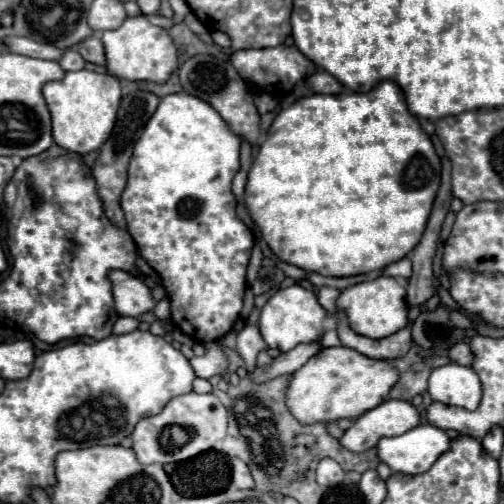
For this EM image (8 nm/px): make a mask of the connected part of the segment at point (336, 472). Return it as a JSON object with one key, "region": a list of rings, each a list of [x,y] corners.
{"region":[[[323,458],[317,466],[317,482],[325,488],[333,488],[343,484],[345,480],[345,472],[341,470],[341,466],[337,462],[333,462],[331,458]]]}

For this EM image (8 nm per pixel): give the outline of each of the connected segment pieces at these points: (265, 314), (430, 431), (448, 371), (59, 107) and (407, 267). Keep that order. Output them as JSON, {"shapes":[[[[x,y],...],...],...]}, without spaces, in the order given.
{"shapes":[[[[293,284],[277,290],[261,308],[259,332],[269,348],[279,348],[281,352],[289,352],[297,344],[319,340],[323,336],[323,320],[325,320],[325,310],[319,306],[317,296],[311,290]]],[[[421,424],[401,436],[377,442],[377,458],[401,474],[427,472],[445,450],[449,450],[447,434],[431,424]]],[[[451,362],[431,372],[429,394],[437,402],[475,410],[481,402],[481,380],[469,366]]],[[[91,70],[67,72],[61,80],[47,82],[41,92],[51,112],[55,144],[77,154],[87,154],[97,150],[105,138],[109,138],[121,102],[121,86],[115,76]]],[[[408,257],[401,259],[400,261],[389,265],[383,272],[383,275],[387,276],[402,276],[409,279],[412,275],[412,264]]]]}

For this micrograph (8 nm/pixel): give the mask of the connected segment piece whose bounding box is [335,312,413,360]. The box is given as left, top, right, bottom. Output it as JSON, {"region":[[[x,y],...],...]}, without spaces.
{"region":[[[341,312],[335,314],[335,320],[337,320],[337,332],[339,332],[339,338],[343,342],[343,346],[347,348],[353,348],[357,350],[359,354],[367,356],[367,358],[375,358],[375,360],[395,360],[395,358],[403,358],[411,344],[413,344],[413,338],[411,338],[411,326],[405,326],[403,330],[387,336],[387,338],[381,338],[381,340],[373,340],[373,338],[367,338],[367,336],[359,336],[355,334],[345,316]]]}

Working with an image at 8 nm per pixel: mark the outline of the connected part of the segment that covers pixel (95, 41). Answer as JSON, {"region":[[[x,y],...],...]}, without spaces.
{"region":[[[89,36],[85,38],[85,42],[79,42],[75,46],[75,50],[87,60],[87,62],[93,62],[93,64],[105,64],[105,50],[103,50],[103,44],[97,36]]]}

